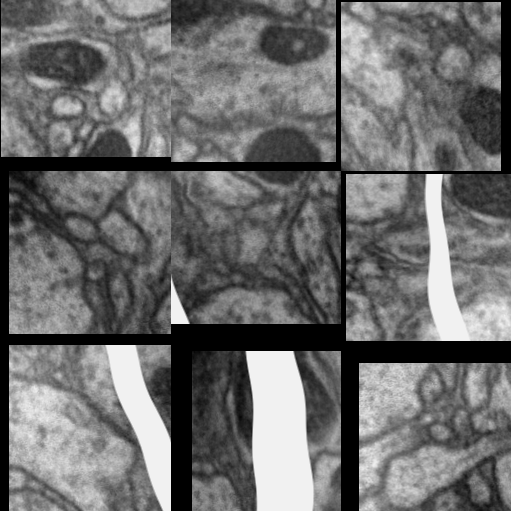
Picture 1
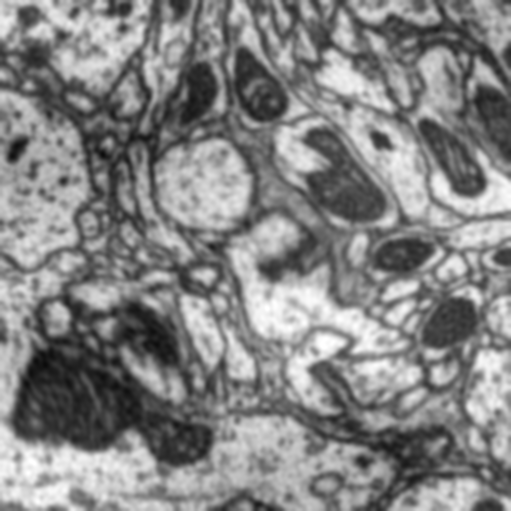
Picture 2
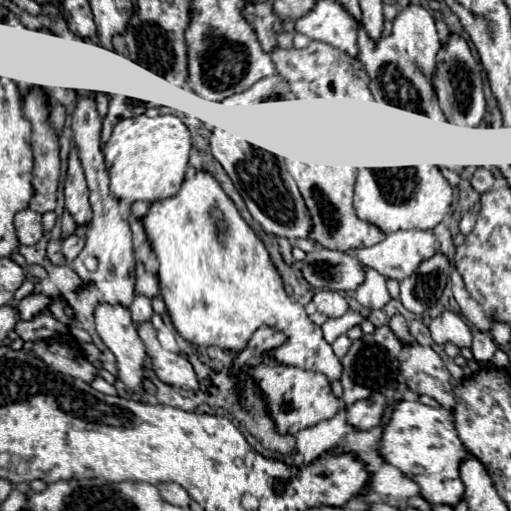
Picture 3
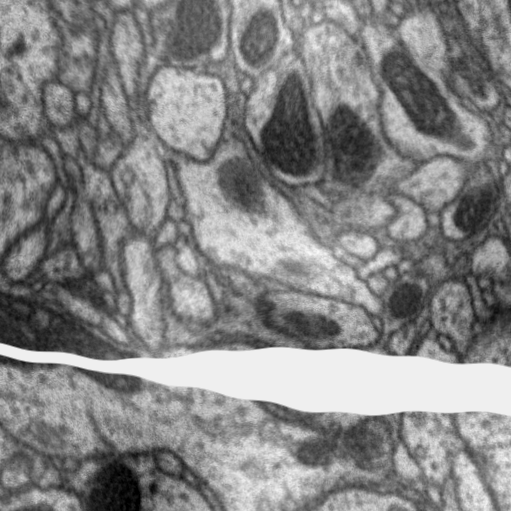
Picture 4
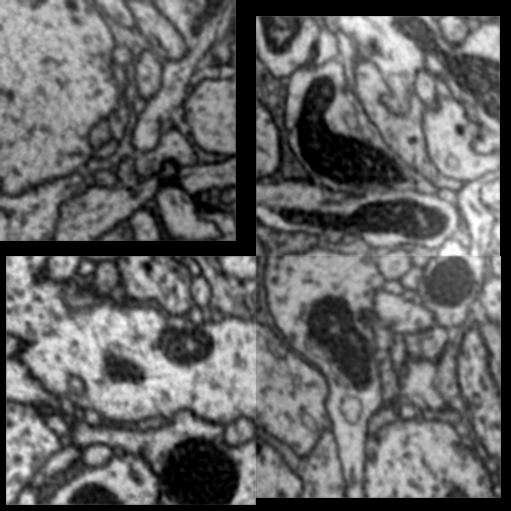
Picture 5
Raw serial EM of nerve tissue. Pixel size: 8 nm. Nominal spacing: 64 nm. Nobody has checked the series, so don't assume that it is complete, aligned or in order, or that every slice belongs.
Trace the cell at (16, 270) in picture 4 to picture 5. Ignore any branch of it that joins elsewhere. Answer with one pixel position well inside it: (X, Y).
(64, 264)

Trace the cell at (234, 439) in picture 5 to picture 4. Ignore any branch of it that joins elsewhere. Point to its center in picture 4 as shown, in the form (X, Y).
(168, 463)

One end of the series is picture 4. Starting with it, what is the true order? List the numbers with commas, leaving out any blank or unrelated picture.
4, 3, 2, 1, 5

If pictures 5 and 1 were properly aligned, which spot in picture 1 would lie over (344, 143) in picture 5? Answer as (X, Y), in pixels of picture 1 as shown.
(497, 180)

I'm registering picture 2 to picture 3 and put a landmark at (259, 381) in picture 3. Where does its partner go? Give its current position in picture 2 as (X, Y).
(320, 377)

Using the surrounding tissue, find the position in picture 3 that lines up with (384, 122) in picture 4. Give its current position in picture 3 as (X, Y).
(356, 199)

